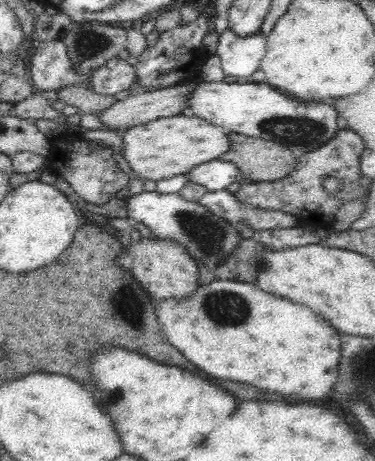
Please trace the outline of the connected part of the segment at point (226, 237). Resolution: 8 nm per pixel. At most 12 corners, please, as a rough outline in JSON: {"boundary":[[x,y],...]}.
{"boundary":[[179,194],[127,197],[128,218],[214,272],[237,224]]}

